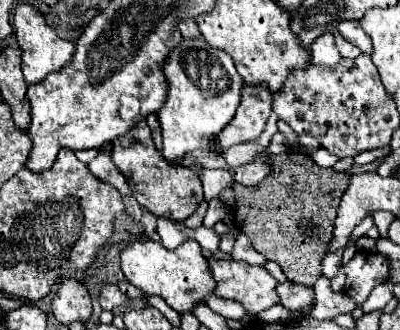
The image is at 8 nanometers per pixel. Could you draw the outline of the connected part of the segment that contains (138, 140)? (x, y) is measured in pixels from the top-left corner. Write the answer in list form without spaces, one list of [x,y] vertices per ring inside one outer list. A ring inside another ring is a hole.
[[[145,121],[137,123],[131,131],[113,141],[111,157],[115,167],[127,177],[127,183],[137,203],[157,217],[185,221],[197,211],[199,203],[203,201],[203,187],[197,173],[193,173],[189,167],[171,167],[169,163],[165,163],[161,151],[157,151],[153,143],[151,129]]]

